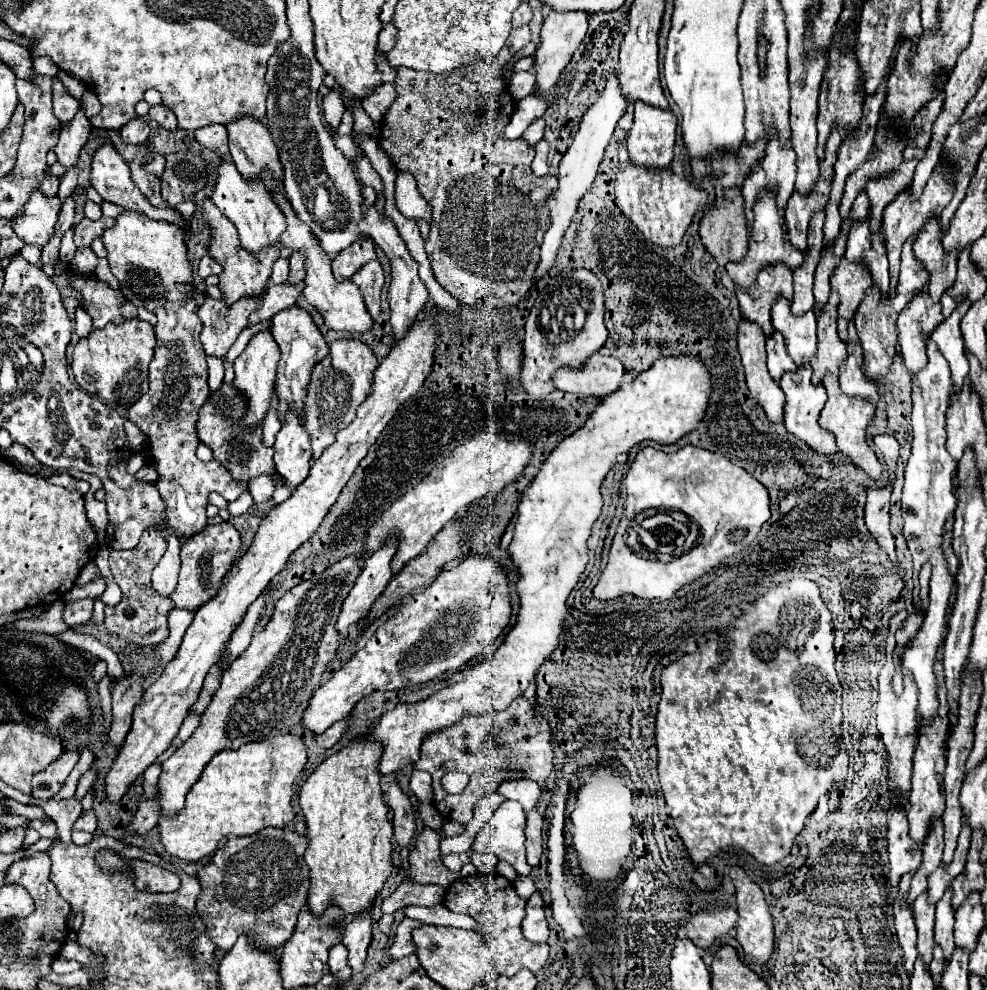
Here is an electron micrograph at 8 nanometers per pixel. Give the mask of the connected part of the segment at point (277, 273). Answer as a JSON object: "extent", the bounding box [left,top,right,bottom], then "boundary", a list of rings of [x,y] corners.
{"extent":[271,258,289,284],"boundary":[[[279,258],[279,260],[273,264],[271,282],[275,282],[275,284],[283,282],[283,280],[285,280],[285,276],[287,276],[287,272],[289,272],[289,264],[287,264],[287,260],[285,260],[285,258]]]}

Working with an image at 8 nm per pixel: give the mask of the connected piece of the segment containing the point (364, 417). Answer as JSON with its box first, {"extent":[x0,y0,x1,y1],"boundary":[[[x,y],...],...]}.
{"extent":[105,316,439,804],"boundary":[[[425,316],[423,320],[425,322],[415,322],[407,332],[407,336],[399,340],[385,356],[385,360],[377,366],[371,384],[371,396],[367,398],[367,402],[363,402],[357,408],[357,416],[353,424],[337,432],[335,444],[331,444],[321,454],[321,458],[313,462],[309,476],[297,486],[297,490],[285,502],[281,502],[279,506],[267,512],[253,540],[253,546],[245,556],[239,558],[239,562],[227,574],[227,578],[219,588],[219,594],[195,612],[195,618],[183,636],[177,656],[165,666],[159,680],[145,690],[139,706],[135,708],[131,730],[105,778],[105,800],[109,804],[119,804],[123,796],[129,792],[131,784],[147,770],[147,766],[151,766],[155,758],[169,748],[169,744],[179,732],[181,722],[189,712],[189,706],[199,696],[205,674],[219,660],[219,654],[227,644],[227,640],[231,638],[233,628],[243,620],[247,606],[261,594],[263,588],[267,588],[271,578],[285,568],[287,558],[305,540],[309,540],[315,534],[321,520],[335,504],[337,496],[353,476],[355,468],[367,456],[367,450],[383,432],[383,428],[393,418],[397,408],[421,388],[423,380],[431,372],[435,340],[439,330],[437,322],[431,316]]]}

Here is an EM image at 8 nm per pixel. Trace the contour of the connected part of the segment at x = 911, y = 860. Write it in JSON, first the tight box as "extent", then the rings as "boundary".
{"extent":[887,804,921,894],"boundary":[[[901,804],[893,810],[893,816],[889,818],[887,842],[889,842],[887,850],[891,866],[889,882],[891,882],[891,894],[895,894],[899,890],[901,876],[917,870],[921,864],[921,846],[909,838],[909,824]]]}

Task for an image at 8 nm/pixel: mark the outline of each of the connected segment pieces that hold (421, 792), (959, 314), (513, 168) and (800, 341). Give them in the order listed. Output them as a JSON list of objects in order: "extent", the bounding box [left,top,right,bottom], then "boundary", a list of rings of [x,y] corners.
[{"extent":[409,770,433,802],"boundary":[[[413,770],[409,788],[421,802],[429,802],[429,796],[433,798],[433,794],[431,794],[431,774],[421,772],[421,770]]]},{"extent":[931,300,969,394],"boundary":[[[961,300],[955,308],[955,312],[945,318],[933,332],[931,332],[931,340],[935,340],[939,352],[947,358],[949,362],[949,370],[951,370],[951,382],[953,382],[953,394],[959,392],[959,388],[963,386],[963,380],[969,372],[969,362],[965,356],[965,348],[963,348],[963,338],[961,338],[961,330],[959,330],[959,322],[965,316],[965,312],[969,310],[969,300]]]},{"extent":[379,26,557,306],"boundary":[[[521,26],[511,32],[497,60],[479,60],[479,64],[467,64],[467,68],[459,68],[459,72],[447,72],[447,76],[439,76],[435,72],[417,72],[411,68],[395,68],[397,98],[381,120],[379,146],[389,154],[397,170],[409,170],[415,176],[419,192],[433,208],[431,234],[425,250],[431,260],[435,280],[461,306],[511,306],[523,300],[531,288],[531,276],[539,262],[539,246],[549,226],[545,200],[555,188],[557,178],[533,176],[533,146],[521,138],[503,138],[503,128],[515,110],[515,102],[505,90],[503,66],[517,50],[529,44],[529,40],[529,26]]]},{"extent":[771,300,817,366],"boundary":[[[777,300],[771,308],[773,328],[783,334],[787,344],[787,354],[795,360],[797,366],[811,362],[817,352],[817,334],[815,334],[815,314],[813,310],[805,316],[793,316],[787,300]]]}]

